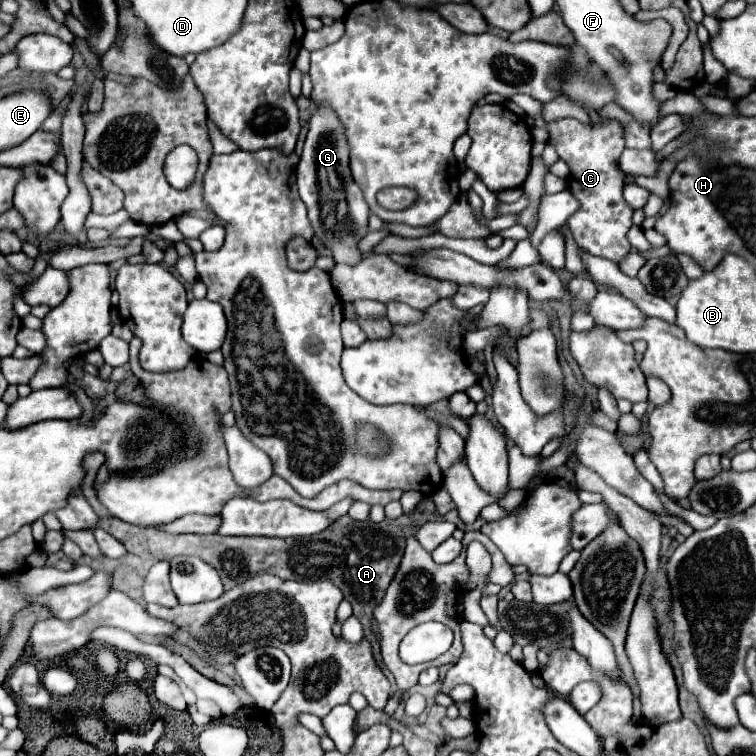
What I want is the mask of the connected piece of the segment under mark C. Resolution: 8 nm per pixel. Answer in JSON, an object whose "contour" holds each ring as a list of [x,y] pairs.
{"contour":[[[515,94],[511,100],[522,107],[526,115],[533,116],[534,126],[548,130],[548,140],[556,148],[560,160],[564,160],[570,166],[570,178],[568,178],[570,192],[582,204],[582,208],[574,214],[574,218],[568,220],[576,244],[588,254],[608,258],[618,264],[630,252],[630,242],[626,238],[626,232],[632,226],[632,208],[624,202],[622,196],[624,172],[616,166],[616,160],[624,150],[622,126],[616,120],[606,120],[604,124],[590,124],[590,126],[574,118],[545,122],[542,118],[541,102],[525,94]]]}

